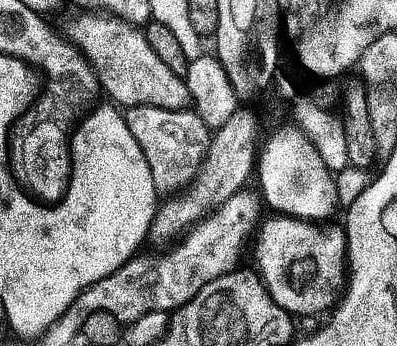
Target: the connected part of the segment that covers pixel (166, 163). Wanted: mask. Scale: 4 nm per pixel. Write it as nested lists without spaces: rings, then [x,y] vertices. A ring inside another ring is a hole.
[[[155,107],[130,108],[125,118],[129,131],[147,157],[158,194],[161,197],[173,197],[173,187],[185,191],[181,183],[185,183],[189,175],[194,175],[193,167],[197,167],[197,159],[202,159],[201,151],[206,154],[209,152],[211,131],[204,120],[193,109],[168,111]],[[203,141],[207,144],[201,147]]]

